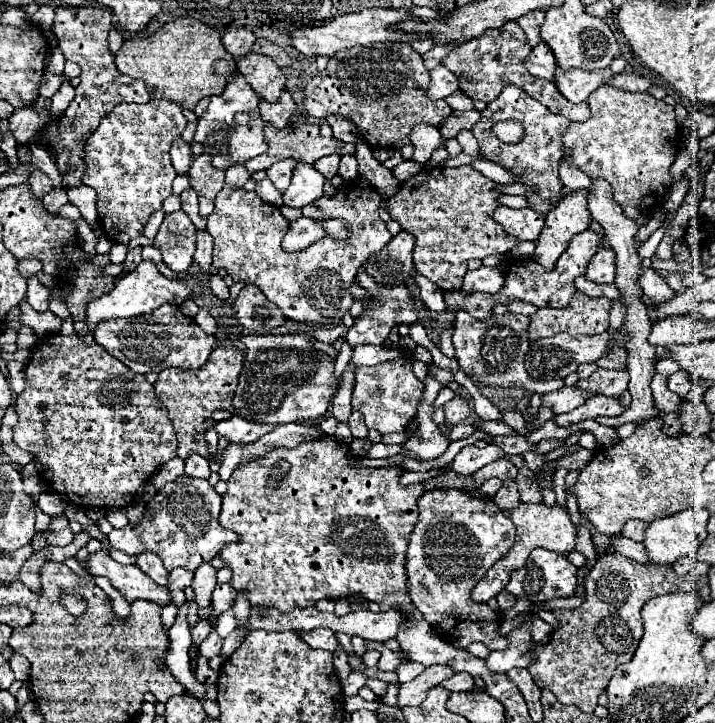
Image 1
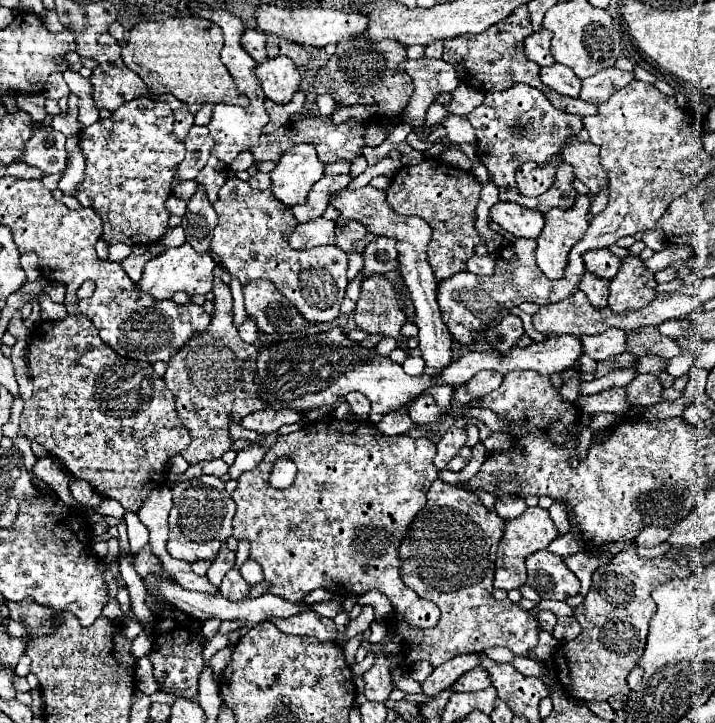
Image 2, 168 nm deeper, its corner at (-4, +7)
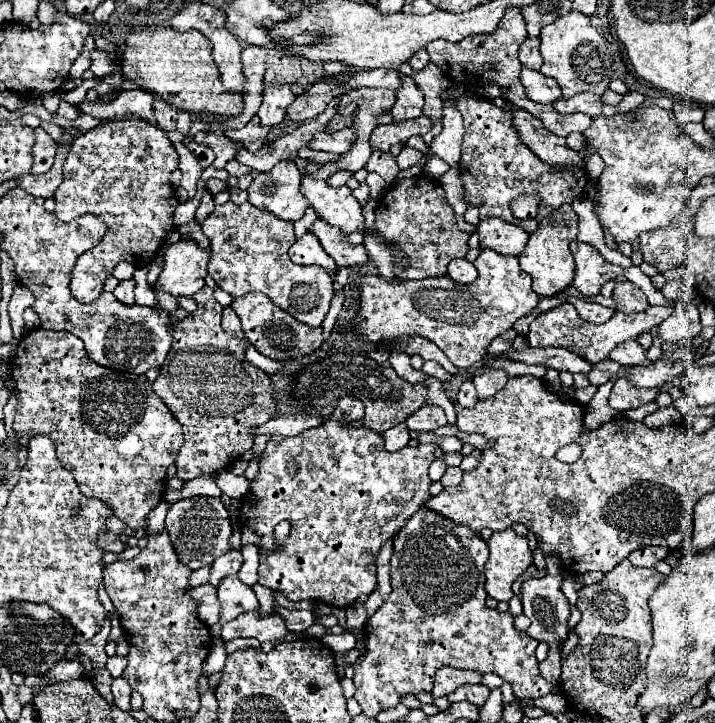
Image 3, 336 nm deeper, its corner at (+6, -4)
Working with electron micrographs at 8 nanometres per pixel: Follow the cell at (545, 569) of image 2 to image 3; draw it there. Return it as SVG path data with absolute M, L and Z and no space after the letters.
M543 576L543 578L529 578L521 584L521 602L523 602L523 614L531 620L531 626L525 630L527 636L533 636L537 642L549 644L549 654L547 660L539 664L539 672L545 680L557 682L561 674L561 642L567 640L569 636L569 602L565 594L561 592L561 580L563 576Z

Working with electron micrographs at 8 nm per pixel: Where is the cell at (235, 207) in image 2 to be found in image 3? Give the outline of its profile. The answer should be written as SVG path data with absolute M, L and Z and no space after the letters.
M227 202L223 206L215 206L201 228L209 238L213 252L209 276L219 284L221 290L233 298L245 296L249 292L263 292L299 322L313 328L321 326L331 306L333 280L321 268L305 268L289 260L287 250L297 240L292 222L285 222L269 212L261 212L249 202L241 206Z

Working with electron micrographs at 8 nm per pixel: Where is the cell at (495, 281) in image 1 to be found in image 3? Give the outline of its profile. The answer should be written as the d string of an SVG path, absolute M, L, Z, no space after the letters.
M453 260L449 264L449 268L447 268L447 274L449 274L451 280L455 280L459 284L469 284L469 282L473 282L477 278L475 266L471 262L467 262L467 260Z

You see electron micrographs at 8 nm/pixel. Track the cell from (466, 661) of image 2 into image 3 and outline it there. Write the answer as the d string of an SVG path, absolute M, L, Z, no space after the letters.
M441 668L435 674L435 684L433 684L433 698L439 696L447 696L451 692L455 692L459 686L463 684L477 684L481 682L481 674L479 672L469 672L469 670L459 670L459 668Z

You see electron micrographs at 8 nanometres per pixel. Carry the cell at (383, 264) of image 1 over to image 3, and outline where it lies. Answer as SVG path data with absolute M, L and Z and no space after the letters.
M319 218L317 222L313 222L309 232L313 232L319 238L321 246L335 260L337 266L355 266L355 264L365 264L367 262L365 246L363 244L351 246L347 241L347 237L341 234L341 230L333 228L325 220Z

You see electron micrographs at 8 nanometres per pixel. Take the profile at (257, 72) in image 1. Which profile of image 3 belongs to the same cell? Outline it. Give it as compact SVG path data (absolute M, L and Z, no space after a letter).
M283 84L283 86L265 86L263 104L261 104L259 112L257 112L261 124L267 126L267 128L281 124L285 120L287 106L293 100L295 100L295 94L291 92L289 84Z

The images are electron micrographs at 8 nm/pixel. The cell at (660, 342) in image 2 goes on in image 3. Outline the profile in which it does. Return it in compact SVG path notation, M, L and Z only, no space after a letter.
M637 340L621 342L617 348L611 350L609 358L619 362L621 366L645 366L645 364L649 364L647 350Z

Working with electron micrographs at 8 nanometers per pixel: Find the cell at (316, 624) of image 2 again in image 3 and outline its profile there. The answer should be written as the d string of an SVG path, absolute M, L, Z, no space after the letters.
M257 612L241 614L229 624L221 626L221 638L225 642L235 640L235 638L257 638L259 642L279 642L287 636L287 628L281 616L269 614L261 616Z

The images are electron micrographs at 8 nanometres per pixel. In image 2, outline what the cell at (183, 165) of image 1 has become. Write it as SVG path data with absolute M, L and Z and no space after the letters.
M183 107L183 109L177 109L175 111L175 125L173 125L173 133L181 139L181 141L185 141L185 137L187 137L187 133L189 133L189 129L193 127L193 115L189 113L189 109L187 107Z

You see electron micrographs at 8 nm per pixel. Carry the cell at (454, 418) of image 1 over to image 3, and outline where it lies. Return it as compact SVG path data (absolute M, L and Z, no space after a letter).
M479 366L473 376L473 382L477 388L477 398L485 400L485 398L493 396L507 384L507 380L509 380L509 376L505 370L497 370L491 366Z

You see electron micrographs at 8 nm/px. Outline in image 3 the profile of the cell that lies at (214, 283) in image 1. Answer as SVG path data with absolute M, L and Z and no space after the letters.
M203 286L191 298L197 302L197 310L177 322L169 356L165 358L165 364L159 368L159 378L153 382L153 392L167 404L167 408L183 428L181 430L183 444L177 454L175 466L177 466L177 476L185 482L205 474L215 474L219 468L227 468L227 464L231 464L235 458L251 450L253 428L265 424L277 412L275 388L271 376L265 374L261 368L253 366L245 358L245 350L249 346L245 338L231 336L223 330L221 326L223 306L215 300L213 290L209 286Z

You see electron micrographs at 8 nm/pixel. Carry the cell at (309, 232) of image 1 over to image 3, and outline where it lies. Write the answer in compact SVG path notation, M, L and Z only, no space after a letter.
M307 232L305 236L297 238L297 242L289 248L289 258L301 266L321 266L327 268L329 274L339 270L339 266L333 262L333 258L321 248L321 242L317 236Z

